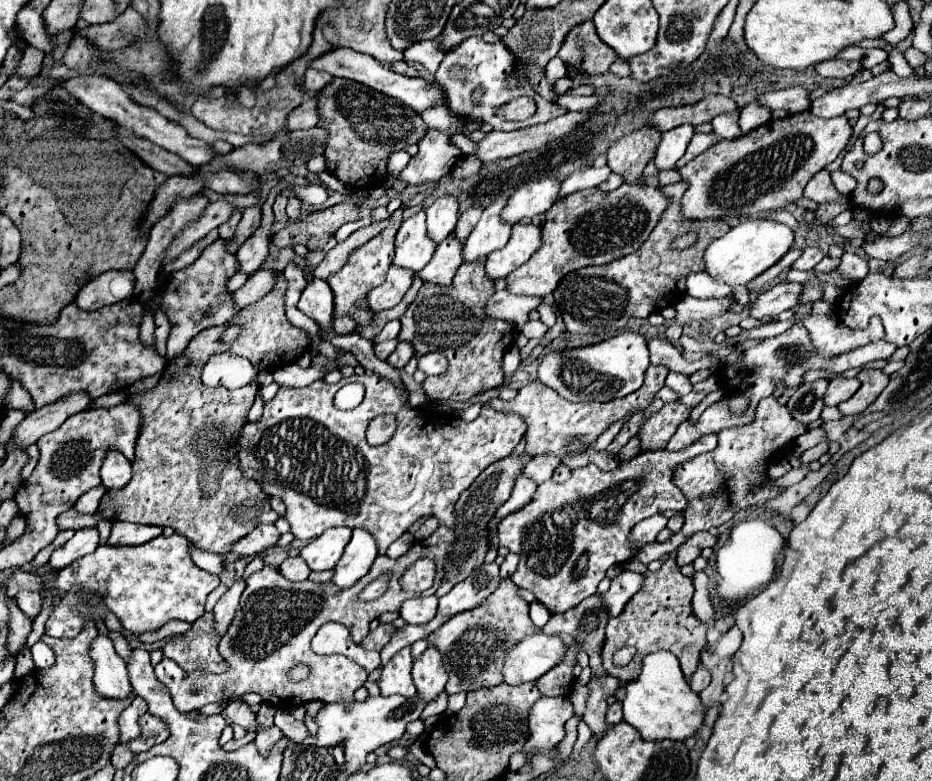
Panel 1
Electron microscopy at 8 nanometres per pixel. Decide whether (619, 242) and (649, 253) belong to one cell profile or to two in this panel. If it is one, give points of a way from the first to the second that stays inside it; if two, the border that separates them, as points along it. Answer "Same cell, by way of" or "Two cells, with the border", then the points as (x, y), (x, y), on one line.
Two cells, with the border (574, 273), (588, 266), (604, 266), (604, 264), (609, 264), (614, 260), (618, 260), (618, 258), (623, 258), (639, 250), (660, 221), (669, 203)

